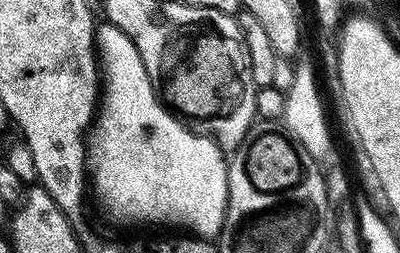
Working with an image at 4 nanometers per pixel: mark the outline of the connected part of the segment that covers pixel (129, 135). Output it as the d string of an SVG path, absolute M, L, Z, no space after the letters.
M101 22L96 29L96 57L102 76L102 98L94 126L86 139L86 166L91 194L96 194L102 210L120 227L139 223L161 223L164 227L185 227L196 237L216 237L224 227L228 204L228 163L225 152L213 139L196 135L183 127L175 115L161 103L134 49L134 41L114 24Z

